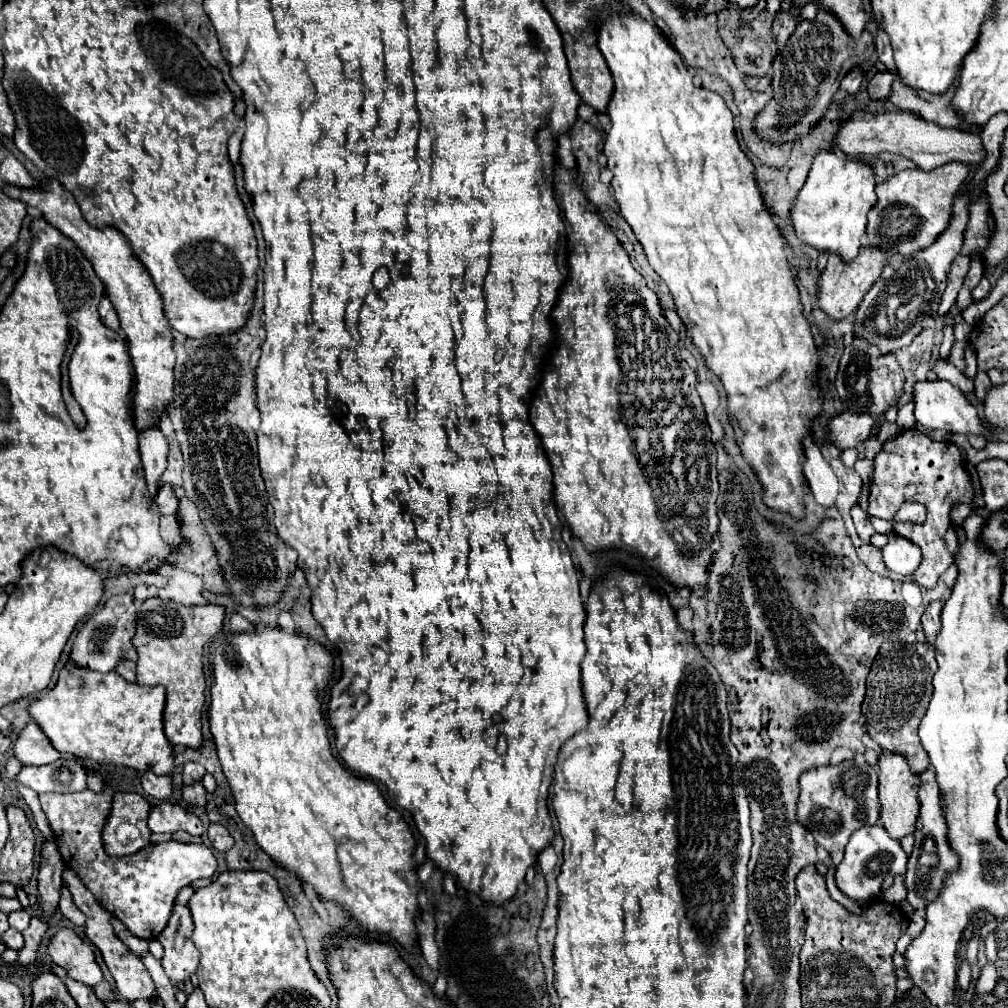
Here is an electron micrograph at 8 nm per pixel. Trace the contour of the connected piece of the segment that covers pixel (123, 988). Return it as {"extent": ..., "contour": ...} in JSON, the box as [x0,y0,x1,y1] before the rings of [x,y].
{"extent":[63,868,157,1000],"contour":[[[65,868],[65,870],[63,870],[63,882],[65,882],[65,886],[69,888],[69,892],[73,894],[75,906],[77,906],[81,912],[87,914],[85,936],[101,950],[103,960],[105,960],[107,968],[111,974],[113,974],[113,978],[115,978],[117,994],[119,994],[121,998],[125,998],[125,1000],[139,1000],[139,998],[151,1000],[151,998],[157,994],[155,982],[151,980],[151,976],[149,976],[147,968],[143,966],[143,962],[139,960],[139,956],[135,956],[135,954],[117,938],[117,934],[115,934],[115,930],[113,930],[111,922],[109,922],[109,920],[111,920],[111,914],[109,914],[103,906],[97,904],[95,896],[91,896],[91,892],[87,892],[87,888],[83,886],[83,882],[79,880],[79,876],[75,876],[75,872],[71,872],[71,868]]]}

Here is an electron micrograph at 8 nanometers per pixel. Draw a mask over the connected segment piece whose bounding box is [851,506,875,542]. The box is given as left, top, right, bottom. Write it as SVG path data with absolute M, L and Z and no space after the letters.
M853 506L853 508L851 508L851 518L853 518L853 522L855 522L855 530L857 530L859 538L861 538L863 542L869 542L869 536L875 534L875 530L873 530L867 514L865 514L859 506Z

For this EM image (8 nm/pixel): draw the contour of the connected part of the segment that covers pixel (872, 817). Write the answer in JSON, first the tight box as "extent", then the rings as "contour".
{"extent":[797,760,879,866],"contour":[[[849,760],[837,766],[821,766],[803,772],[799,784],[801,796],[797,804],[797,818],[813,834],[815,842],[831,854],[833,866],[837,866],[843,860],[843,850],[849,836],[863,826],[873,826],[879,822],[877,772],[865,762],[857,764]]]}

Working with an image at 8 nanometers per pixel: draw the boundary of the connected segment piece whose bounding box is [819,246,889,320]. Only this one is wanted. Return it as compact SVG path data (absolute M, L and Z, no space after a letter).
M861 246L859 256L855 260L851 260L851 264L843 264L843 260L839 260L839 256L829 256L827 268L823 270L821 280L819 280L821 308L835 320L841 320L847 314L851 314L859 306L863 296L869 292L871 284L875 280L879 280L883 268L887 266L887 260L889 260L889 252L879 252L877 248L867 248L867 246Z

